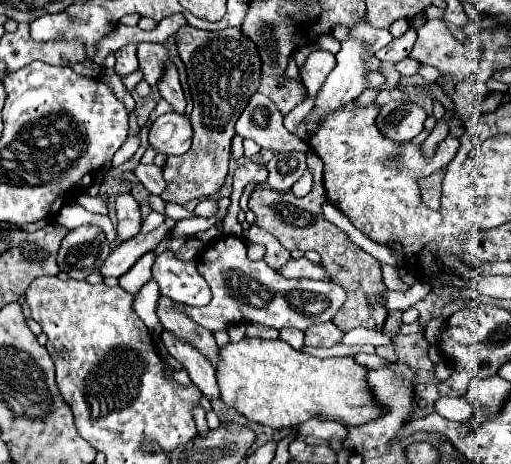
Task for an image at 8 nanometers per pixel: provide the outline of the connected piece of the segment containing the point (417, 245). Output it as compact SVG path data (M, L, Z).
M355 103L345 105L345 109L337 109L337 113L329 113L329 117L325 117L325 125L321 125L321 129L317 129L317 133L313 133L313 137L309 139L309 147L323 159L325 169L323 169L323 185L327 191L327 199L329 203L333 203L339 211L343 211L349 221L363 231L369 239L373 239L375 243L381 243L385 247L389 247L391 251L395 251L397 255L403 257L403 267L411 273L415 273L419 279L425 277L425 281L445 273L445 269L441 267L441 259L443 255L453 255L463 263L461 257L461 249L465 243L465 233L469 233L469 229L473 229L473 225L469 223L461 223L459 215L455 221L445 221L445 213L435 211L425 207L425 203L421 201L419 195L419 181L439 169L443 169L445 165L449 165L449 161L453 161L453 157L457 155L459 149L459 141L453 137L443 139L437 145L437 151L433 157L425 157L421 151L421 145L415 145L413 141L409 143L397 143L397 141L389 141L387 137L381 137L381 131L377 131L377 113L381 111L379 105L371 103L367 107L357 107Z

